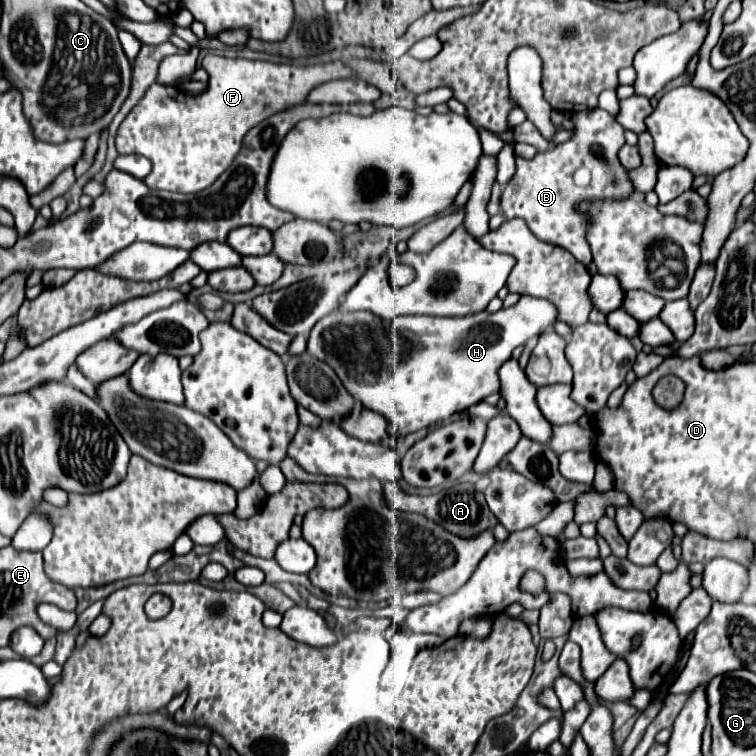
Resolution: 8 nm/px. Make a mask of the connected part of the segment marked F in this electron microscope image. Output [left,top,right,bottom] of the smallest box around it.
[118,55,358,193]

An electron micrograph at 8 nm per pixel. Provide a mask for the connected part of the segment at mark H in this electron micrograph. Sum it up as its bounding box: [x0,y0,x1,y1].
[308,297,556,435]

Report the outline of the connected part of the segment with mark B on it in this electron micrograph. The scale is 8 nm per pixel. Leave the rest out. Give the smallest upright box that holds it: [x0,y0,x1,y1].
[500,109,634,265]

